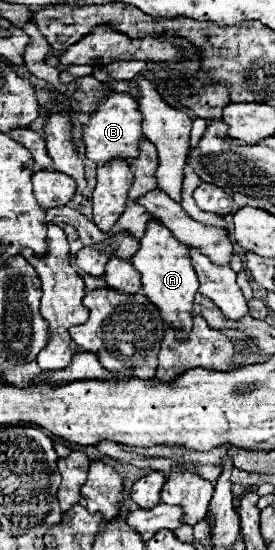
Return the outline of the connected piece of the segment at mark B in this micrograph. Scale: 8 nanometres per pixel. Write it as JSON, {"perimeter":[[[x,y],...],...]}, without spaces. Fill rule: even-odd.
{"perimeter":[[[112,93],[108,97],[102,97],[98,99],[96,103],[96,111],[90,113],[90,119],[82,125],[82,141],[84,141],[84,151],[86,151],[86,157],[92,159],[96,165],[104,165],[108,163],[110,159],[134,159],[138,155],[138,141],[144,137],[142,133],[142,127],[140,127],[142,119],[140,119],[140,113],[138,113],[138,103],[132,95],[128,93]]]}

